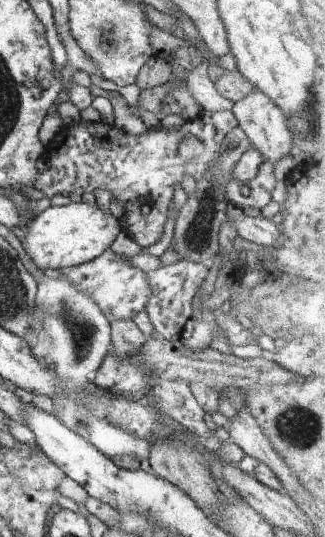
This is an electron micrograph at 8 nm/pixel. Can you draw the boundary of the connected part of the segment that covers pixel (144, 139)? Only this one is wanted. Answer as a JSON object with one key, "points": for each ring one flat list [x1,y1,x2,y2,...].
{"points":[[231,111,204,112,195,120,185,121,178,131,165,128,146,129,144,134,130,135,108,122,79,122,64,125,54,140,44,146,42,156,49,163,46,171,38,172,34,188,51,199,58,194,73,192,82,196,86,192,106,190,124,206,122,219,127,222,123,230,140,247,156,244,164,236,164,225,169,216,169,204,174,198,176,185,180,185,184,172,174,164,178,157,176,146,186,136,198,138,205,148,220,148,230,130,238,127]]}

